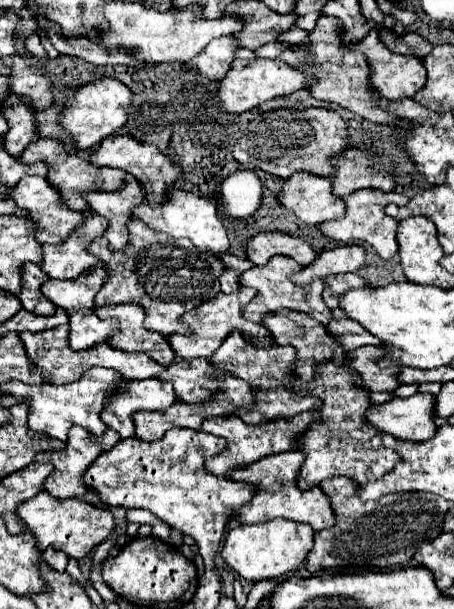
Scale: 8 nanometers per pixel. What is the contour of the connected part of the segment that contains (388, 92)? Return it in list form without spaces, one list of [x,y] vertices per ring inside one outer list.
[[[371,29],[369,35],[359,41],[357,45],[353,45],[355,49],[359,49],[367,61],[369,61],[369,67],[371,67],[371,83],[373,87],[389,101],[401,101],[405,97],[413,97],[417,91],[421,91],[425,87],[425,67],[423,67],[423,61],[419,57],[413,57],[413,55],[397,55],[393,51],[389,51],[381,39],[379,39],[379,31],[377,29]]]

